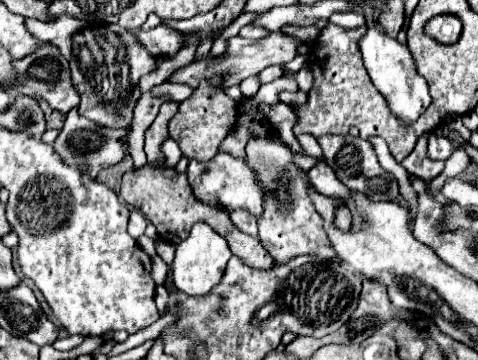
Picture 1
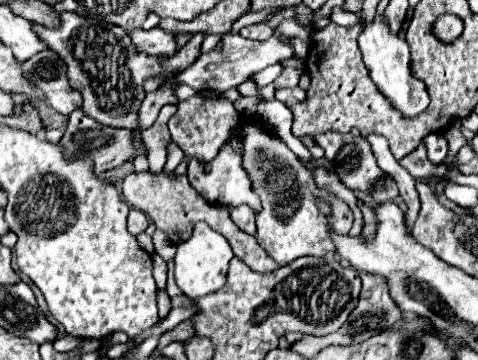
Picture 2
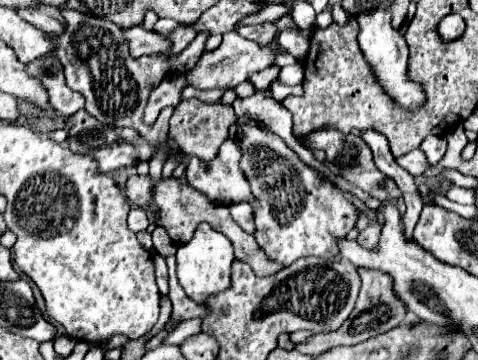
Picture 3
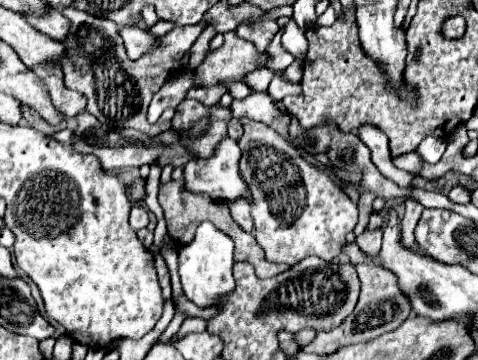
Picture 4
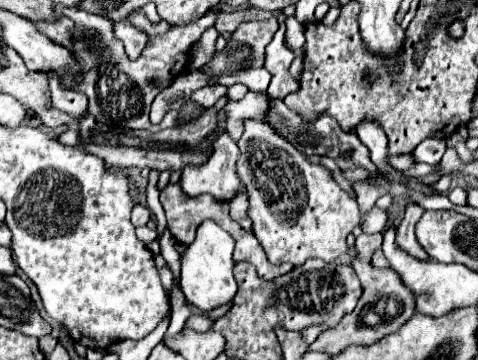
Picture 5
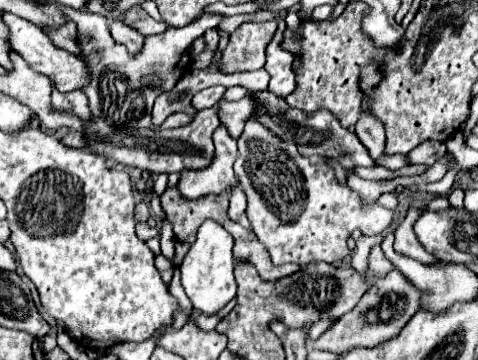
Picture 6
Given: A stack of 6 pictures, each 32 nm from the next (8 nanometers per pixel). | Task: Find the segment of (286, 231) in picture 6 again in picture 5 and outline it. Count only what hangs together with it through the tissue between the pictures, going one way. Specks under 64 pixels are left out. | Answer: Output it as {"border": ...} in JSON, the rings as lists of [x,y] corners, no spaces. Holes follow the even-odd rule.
{"border":[[[246,120],[244,122],[244,134],[238,140],[240,158],[236,162],[236,172],[242,180],[242,186],[248,194],[248,216],[252,220],[252,232],[256,234],[262,248],[268,252],[268,260],[272,264],[304,264],[310,258],[320,258],[324,262],[334,262],[342,254],[346,254],[346,238],[356,228],[362,226],[366,234],[384,232],[390,222],[390,212],[374,206],[368,214],[360,214],[356,196],[342,190],[336,180],[332,178],[332,172],[322,166],[320,162],[312,162],[304,154],[300,154],[290,142],[280,138],[268,124],[258,120]]]}

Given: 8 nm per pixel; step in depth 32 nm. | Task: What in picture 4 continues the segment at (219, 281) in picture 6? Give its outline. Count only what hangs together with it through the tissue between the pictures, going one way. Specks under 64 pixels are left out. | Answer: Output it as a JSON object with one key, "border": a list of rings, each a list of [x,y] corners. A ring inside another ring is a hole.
{"border":[[[202,222],[198,226],[194,240],[182,246],[178,252],[182,290],[188,300],[192,300],[200,308],[210,308],[220,304],[228,294],[234,292],[236,284],[232,278],[232,266],[234,266],[232,252],[234,252],[234,242],[228,234],[224,234],[212,222]]]}

